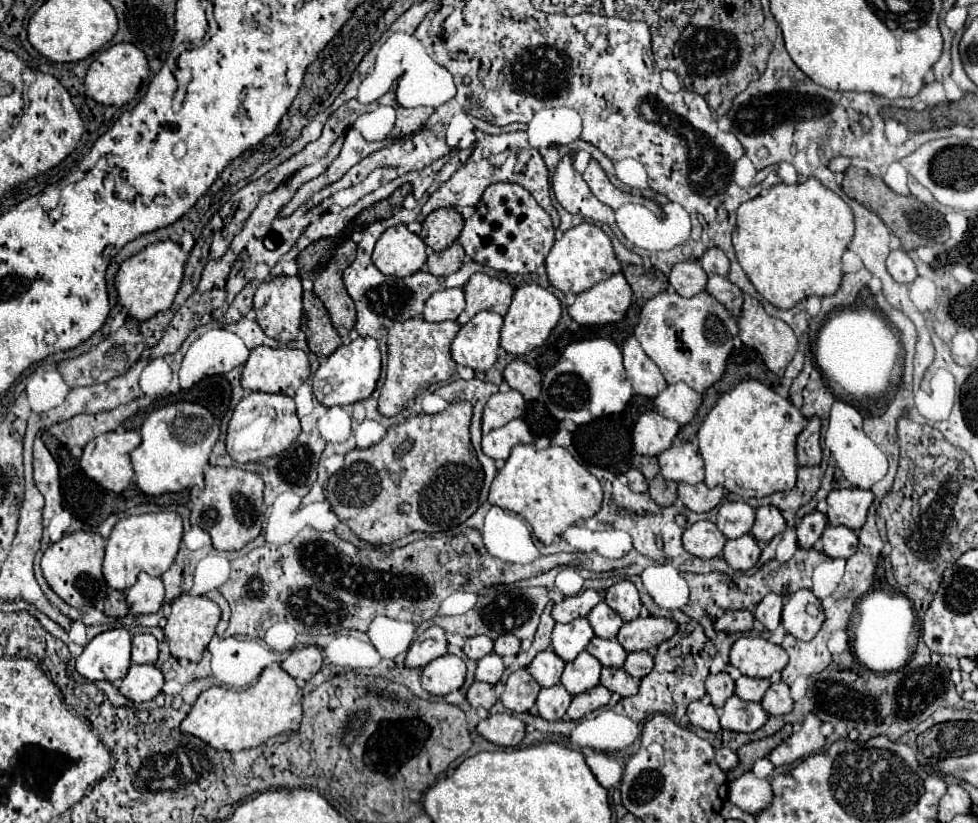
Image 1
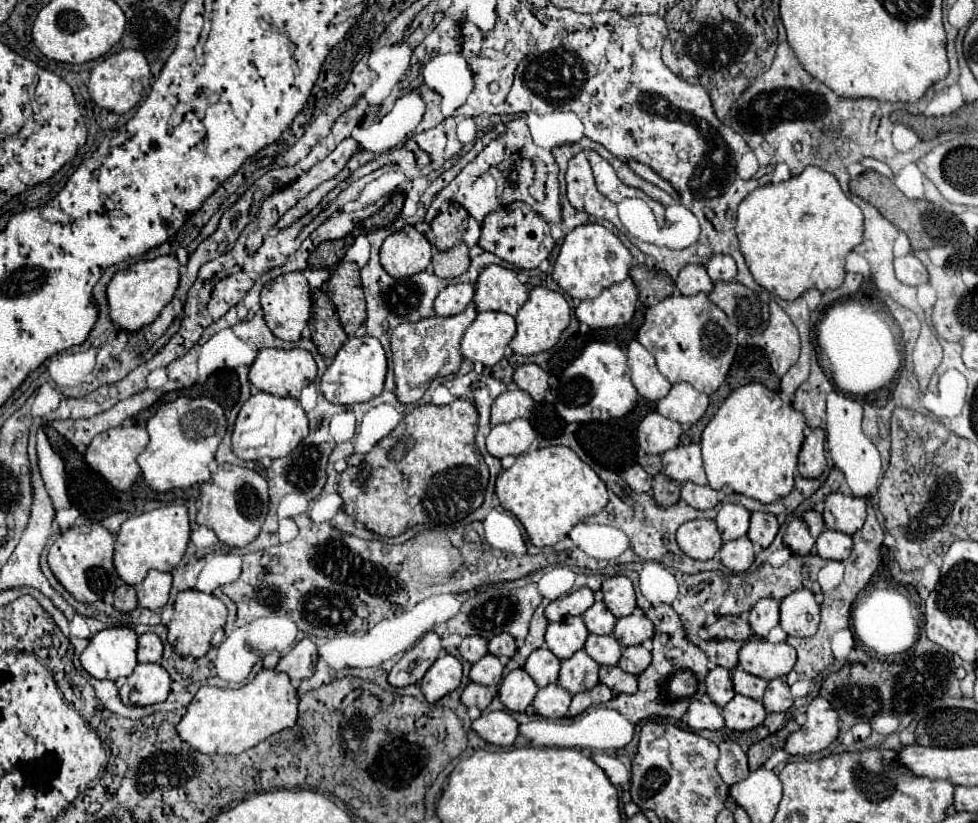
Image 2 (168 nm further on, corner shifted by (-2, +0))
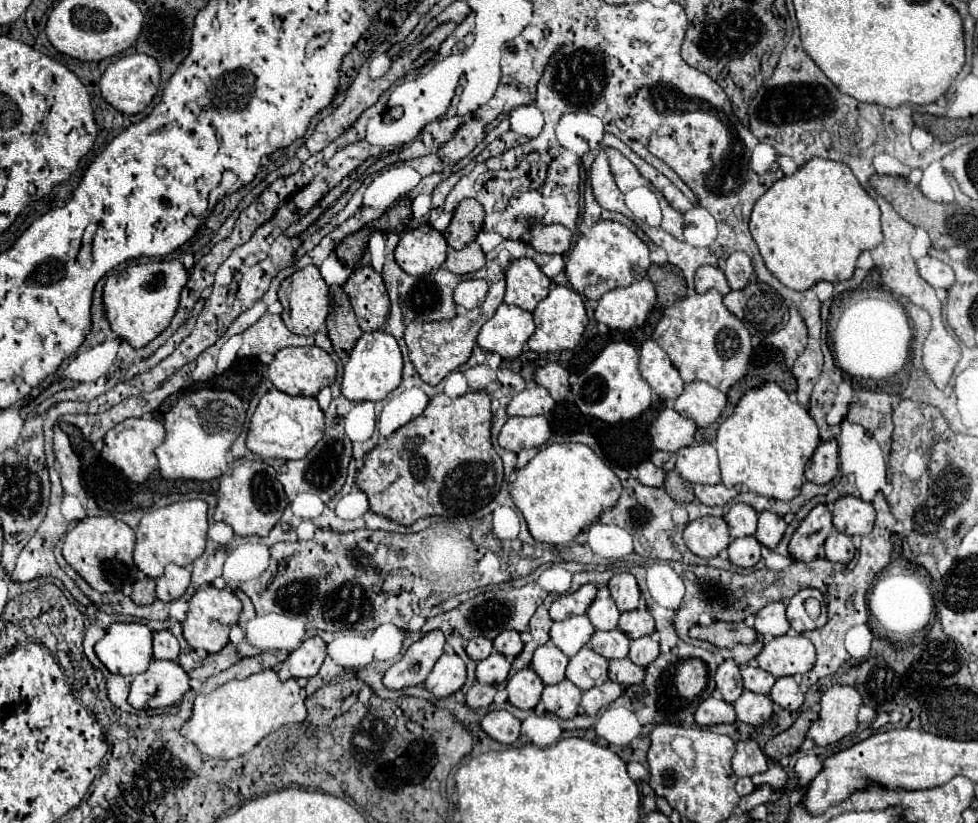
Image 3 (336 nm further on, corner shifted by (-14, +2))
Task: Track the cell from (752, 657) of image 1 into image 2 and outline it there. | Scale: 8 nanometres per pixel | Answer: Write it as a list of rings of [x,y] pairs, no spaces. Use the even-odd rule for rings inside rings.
[[[765,639],[747,641],[739,651],[739,665],[761,679],[777,679],[787,675],[797,661],[797,653],[789,643],[769,643]]]

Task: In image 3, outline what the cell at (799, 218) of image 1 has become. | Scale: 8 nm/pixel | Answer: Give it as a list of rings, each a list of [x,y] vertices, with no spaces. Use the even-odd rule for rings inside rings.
[[[813,157],[797,173],[779,179],[759,197],[751,211],[749,229],[765,267],[795,291],[807,291],[819,281],[851,279],[861,251],[883,241],[875,199],[863,191],[845,163],[821,157]]]

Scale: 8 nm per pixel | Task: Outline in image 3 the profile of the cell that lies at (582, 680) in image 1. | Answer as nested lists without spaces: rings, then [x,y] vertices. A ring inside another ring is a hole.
[[[585,645],[575,657],[569,659],[567,679],[573,681],[581,691],[603,685],[607,681],[607,659]]]

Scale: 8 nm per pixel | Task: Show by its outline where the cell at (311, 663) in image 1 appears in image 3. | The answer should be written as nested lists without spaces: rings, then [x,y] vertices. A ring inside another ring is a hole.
[[[321,637],[305,639],[283,663],[279,669],[279,679],[287,681],[289,677],[313,677],[319,673],[325,659],[325,641]]]

